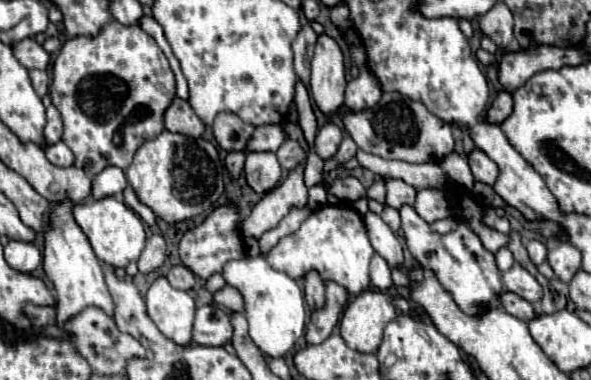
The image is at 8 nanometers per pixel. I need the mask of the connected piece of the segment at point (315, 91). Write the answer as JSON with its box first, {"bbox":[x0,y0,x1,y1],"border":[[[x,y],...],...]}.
{"bbox":[311,34,345,114],"border":[[[319,34],[315,44],[315,56],[311,60],[311,94],[321,112],[331,114],[343,104],[345,90],[345,66],[343,52],[335,38]]]}

